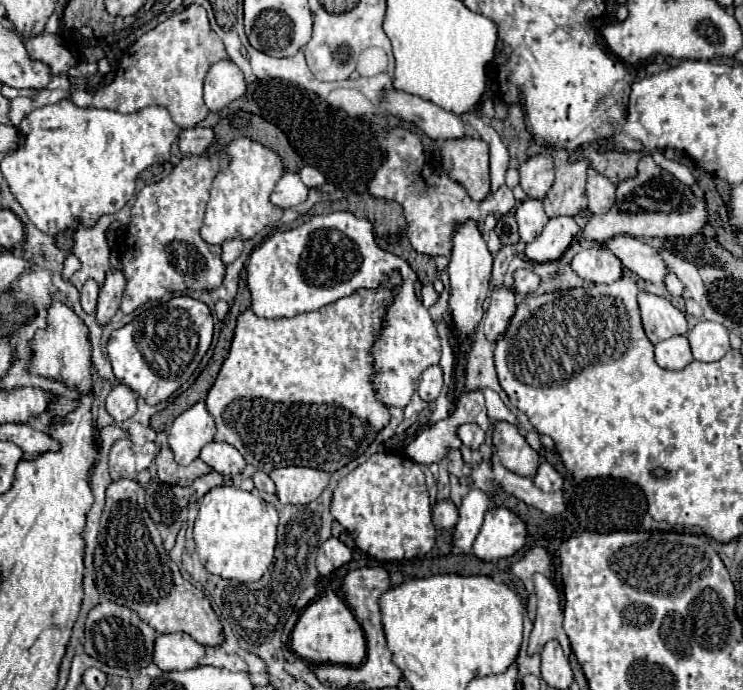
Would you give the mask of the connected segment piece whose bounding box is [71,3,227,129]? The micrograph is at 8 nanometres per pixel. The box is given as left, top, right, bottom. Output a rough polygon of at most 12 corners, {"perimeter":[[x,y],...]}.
{"perimeter":[[193,3],[125,51],[113,83],[79,107],[169,109],[181,129],[209,113],[203,77],[227,59]]}

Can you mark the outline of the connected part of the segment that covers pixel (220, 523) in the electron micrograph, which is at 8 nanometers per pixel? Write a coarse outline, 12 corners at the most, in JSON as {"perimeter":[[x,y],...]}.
{"perimeter":[[213,487],[195,551],[209,573],[251,583],[273,563],[277,511]]}

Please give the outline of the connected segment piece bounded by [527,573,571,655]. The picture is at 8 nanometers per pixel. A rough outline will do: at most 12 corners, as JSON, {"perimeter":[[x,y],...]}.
{"perimeter":[[545,575],[533,577],[537,619],[527,653],[557,639],[569,655],[559,593]]}

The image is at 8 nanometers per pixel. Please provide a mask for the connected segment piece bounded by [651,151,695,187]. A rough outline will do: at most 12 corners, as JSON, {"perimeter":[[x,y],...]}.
{"perimeter":[[653,151],[653,161],[663,171],[677,177],[687,187],[695,177],[685,165],[665,159],[661,151]]}

